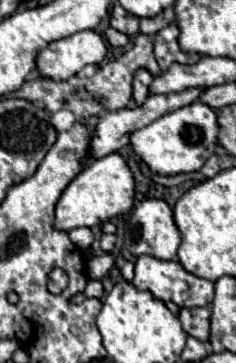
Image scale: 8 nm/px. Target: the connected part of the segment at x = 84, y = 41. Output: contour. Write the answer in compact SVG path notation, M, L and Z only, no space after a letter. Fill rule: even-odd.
M80 31L48 43L36 55L36 71L44 79L68 79L86 65L96 65L106 55L106 41L96 31Z

